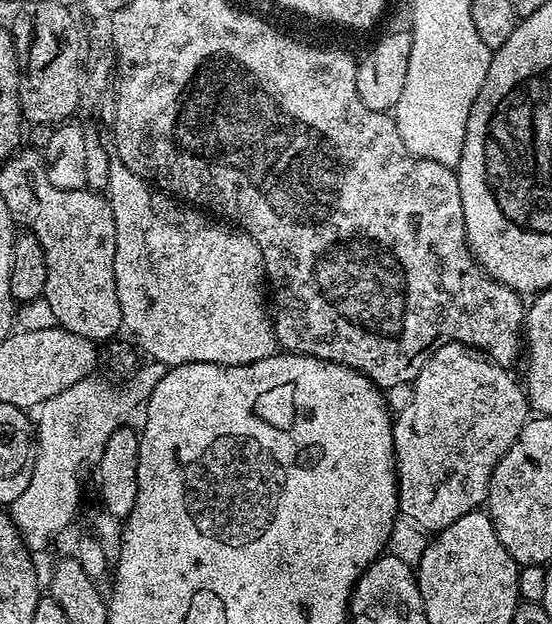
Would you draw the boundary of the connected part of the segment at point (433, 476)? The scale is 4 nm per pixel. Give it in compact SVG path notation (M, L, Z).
M458 342L447 344L426 358L419 376L411 383L413 395L410 396L409 403L402 408L401 415L396 415L393 423L393 461L397 463L397 508L402 519L412 522L413 525L421 527L426 532L436 532L455 524L455 520L459 520L459 516L467 516L467 512L486 505L489 496L489 481L499 460L509 451L511 444L515 444L519 432L531 417L531 407L522 385L518 379L516 382L509 374L512 373L506 367L498 366L497 363L470 352L466 346Z

